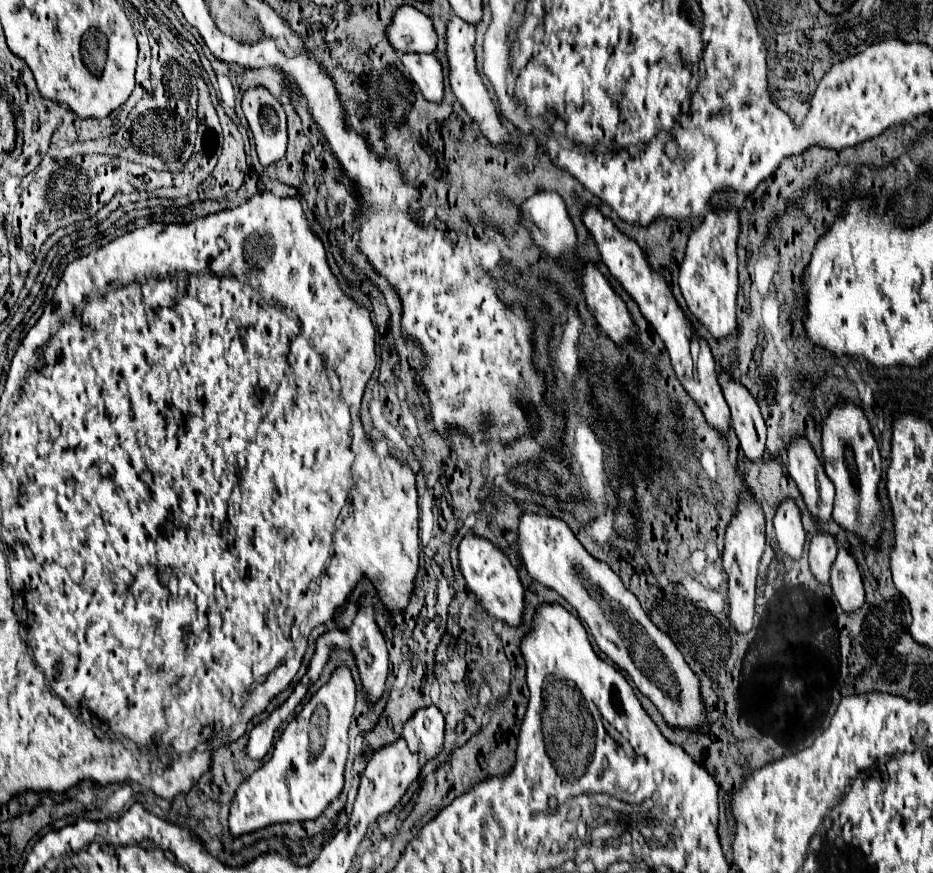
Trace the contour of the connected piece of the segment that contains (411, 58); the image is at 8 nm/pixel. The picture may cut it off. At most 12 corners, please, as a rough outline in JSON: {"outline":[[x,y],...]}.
{"outline":[[407,52],[403,66],[431,102],[443,100],[435,54]]}

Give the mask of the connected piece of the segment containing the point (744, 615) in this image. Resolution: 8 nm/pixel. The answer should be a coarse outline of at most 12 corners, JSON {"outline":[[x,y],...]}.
{"outline":[[743,496],[727,526],[729,626],[747,634],[765,548],[765,518]]}

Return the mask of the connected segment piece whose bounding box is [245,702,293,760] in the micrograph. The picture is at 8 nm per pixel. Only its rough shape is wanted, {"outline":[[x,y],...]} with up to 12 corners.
{"outline":[[291,704],[277,708],[251,730],[245,754],[261,760],[269,752],[275,730],[289,716]]}

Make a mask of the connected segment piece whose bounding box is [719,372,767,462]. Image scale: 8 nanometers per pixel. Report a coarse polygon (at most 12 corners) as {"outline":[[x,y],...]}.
{"outline":[[719,372],[733,432],[751,462],[761,462],[767,426],[759,404]]}

